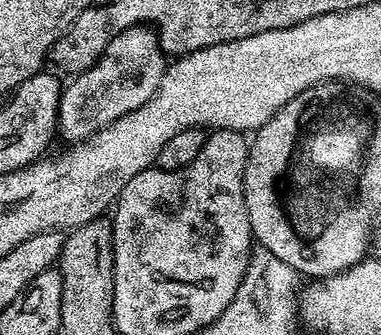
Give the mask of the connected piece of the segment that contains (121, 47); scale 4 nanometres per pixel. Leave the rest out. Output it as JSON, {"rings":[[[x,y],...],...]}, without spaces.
{"rings":[[[143,24],[120,31],[104,51],[104,55],[91,69],[77,74],[70,86],[61,90],[58,98],[57,132],[66,143],[86,141],[93,133],[99,133],[105,125],[136,111],[160,87],[160,79],[166,73],[167,54],[158,44],[158,34]]]}

